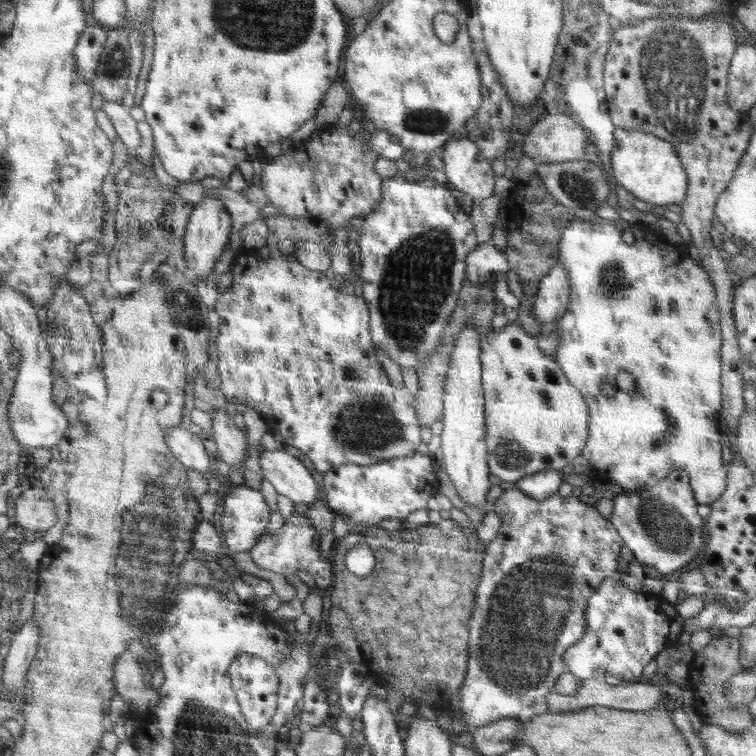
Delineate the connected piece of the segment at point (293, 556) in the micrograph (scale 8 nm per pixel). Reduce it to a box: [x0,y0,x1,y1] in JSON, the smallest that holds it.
[249,512,332,590]

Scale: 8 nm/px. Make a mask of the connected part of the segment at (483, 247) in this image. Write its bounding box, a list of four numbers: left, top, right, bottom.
[466,240,510,286]

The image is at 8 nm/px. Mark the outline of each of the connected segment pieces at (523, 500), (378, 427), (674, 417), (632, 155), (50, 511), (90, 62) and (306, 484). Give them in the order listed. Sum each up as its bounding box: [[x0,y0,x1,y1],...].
[[460,489,624,732],[213,254,420,473],[554,217,728,506],[609,127,688,205],[15,498,56,532],[75,26,106,85],[258,450,320,506]]

